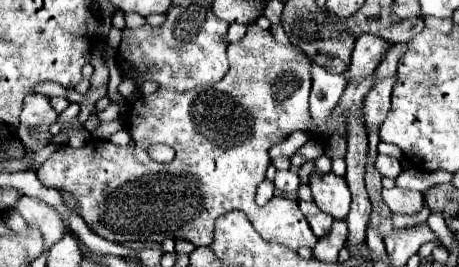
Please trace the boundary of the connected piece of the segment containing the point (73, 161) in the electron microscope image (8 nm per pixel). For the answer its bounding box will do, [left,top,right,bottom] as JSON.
[36,24,318,250]

